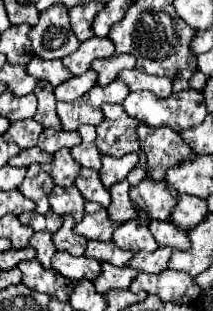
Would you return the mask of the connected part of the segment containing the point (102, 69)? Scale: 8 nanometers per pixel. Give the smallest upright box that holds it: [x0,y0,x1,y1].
[91,54,135,86]

